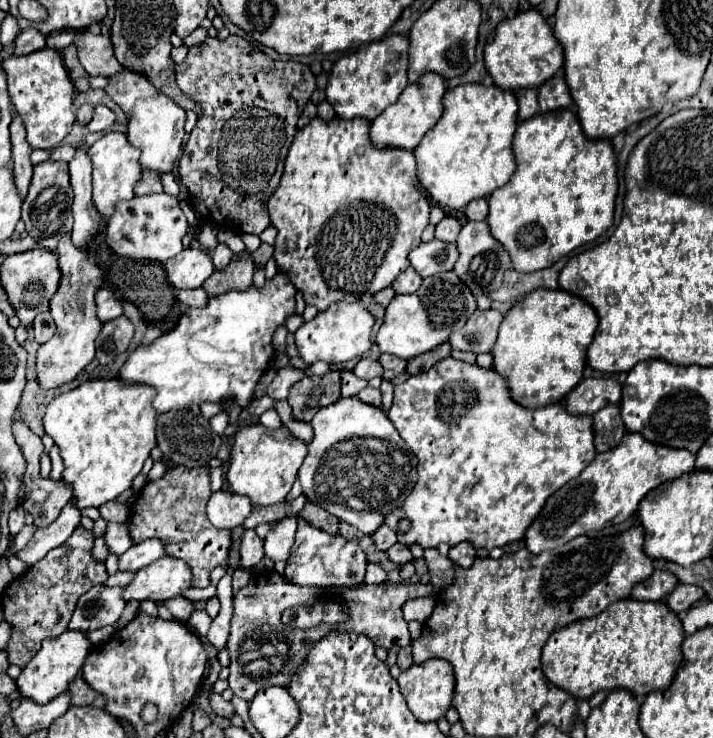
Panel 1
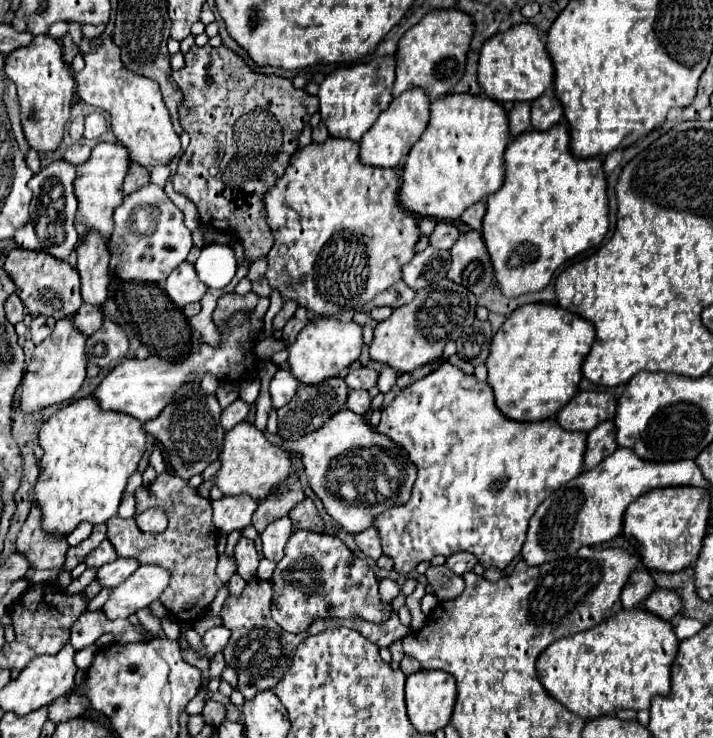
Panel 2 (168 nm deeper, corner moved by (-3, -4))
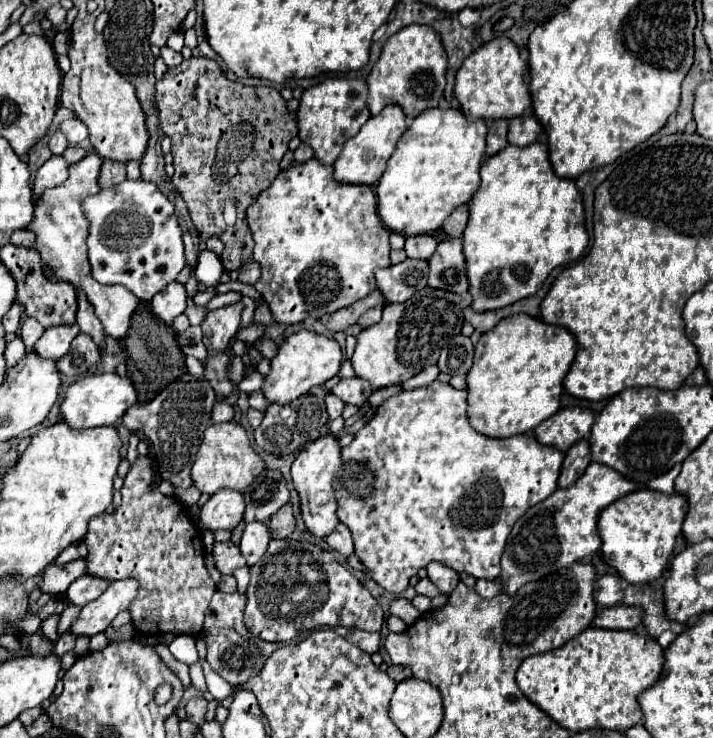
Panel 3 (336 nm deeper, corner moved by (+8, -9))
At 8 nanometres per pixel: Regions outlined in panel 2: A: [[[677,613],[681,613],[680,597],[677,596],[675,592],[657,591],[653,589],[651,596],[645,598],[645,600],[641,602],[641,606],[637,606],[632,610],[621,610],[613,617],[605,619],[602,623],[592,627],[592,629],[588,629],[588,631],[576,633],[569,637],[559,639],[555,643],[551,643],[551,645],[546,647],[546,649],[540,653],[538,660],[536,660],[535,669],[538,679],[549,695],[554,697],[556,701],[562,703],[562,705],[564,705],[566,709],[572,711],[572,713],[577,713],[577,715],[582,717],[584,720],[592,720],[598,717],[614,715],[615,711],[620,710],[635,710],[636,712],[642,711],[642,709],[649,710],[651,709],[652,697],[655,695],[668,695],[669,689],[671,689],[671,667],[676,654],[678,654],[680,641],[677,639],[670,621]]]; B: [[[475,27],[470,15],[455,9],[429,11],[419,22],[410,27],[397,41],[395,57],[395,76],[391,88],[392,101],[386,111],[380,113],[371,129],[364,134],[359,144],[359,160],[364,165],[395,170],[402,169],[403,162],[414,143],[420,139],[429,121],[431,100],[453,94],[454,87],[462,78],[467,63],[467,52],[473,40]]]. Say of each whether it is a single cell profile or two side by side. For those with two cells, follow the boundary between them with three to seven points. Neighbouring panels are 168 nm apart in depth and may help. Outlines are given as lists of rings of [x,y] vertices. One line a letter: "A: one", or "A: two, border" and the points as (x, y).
A: two, border (640, 607), (655, 616), (669, 622)
B: two, border (393, 98), (407, 88), (418, 87), (430, 100)

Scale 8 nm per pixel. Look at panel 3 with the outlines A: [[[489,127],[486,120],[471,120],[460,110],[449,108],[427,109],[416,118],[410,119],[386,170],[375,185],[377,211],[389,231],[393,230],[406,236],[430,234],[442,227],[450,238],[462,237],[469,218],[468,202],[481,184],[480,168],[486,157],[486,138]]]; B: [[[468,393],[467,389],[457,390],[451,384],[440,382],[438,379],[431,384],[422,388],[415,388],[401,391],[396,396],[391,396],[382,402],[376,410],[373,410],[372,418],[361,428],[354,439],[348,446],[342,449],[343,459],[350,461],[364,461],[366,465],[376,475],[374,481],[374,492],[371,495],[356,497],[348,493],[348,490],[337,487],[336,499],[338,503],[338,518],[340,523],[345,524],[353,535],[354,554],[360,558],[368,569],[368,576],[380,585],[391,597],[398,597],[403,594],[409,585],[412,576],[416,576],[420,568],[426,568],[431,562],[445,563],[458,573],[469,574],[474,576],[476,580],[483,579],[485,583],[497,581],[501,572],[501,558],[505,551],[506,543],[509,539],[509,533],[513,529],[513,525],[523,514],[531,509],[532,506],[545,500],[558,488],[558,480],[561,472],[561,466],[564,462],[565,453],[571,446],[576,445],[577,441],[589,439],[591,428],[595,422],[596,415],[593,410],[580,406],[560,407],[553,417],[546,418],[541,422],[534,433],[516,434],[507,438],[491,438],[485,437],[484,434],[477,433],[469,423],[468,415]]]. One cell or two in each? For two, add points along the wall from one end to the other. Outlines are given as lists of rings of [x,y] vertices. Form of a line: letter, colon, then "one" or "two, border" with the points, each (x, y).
A: two, border (467, 204), (462, 203), (459, 205), (442, 222), (442, 227)
B: two, border (534, 432), (536, 439), (541, 444), (552, 445), (564, 453)

